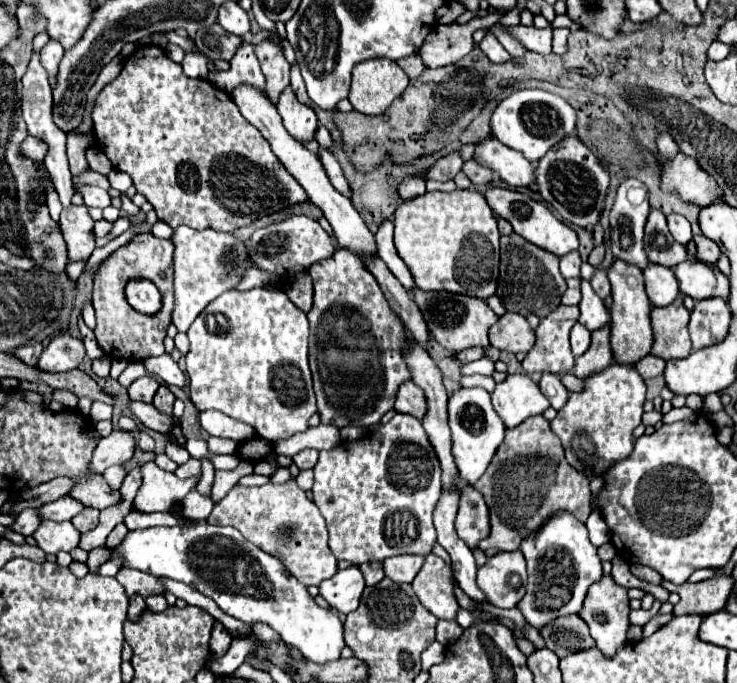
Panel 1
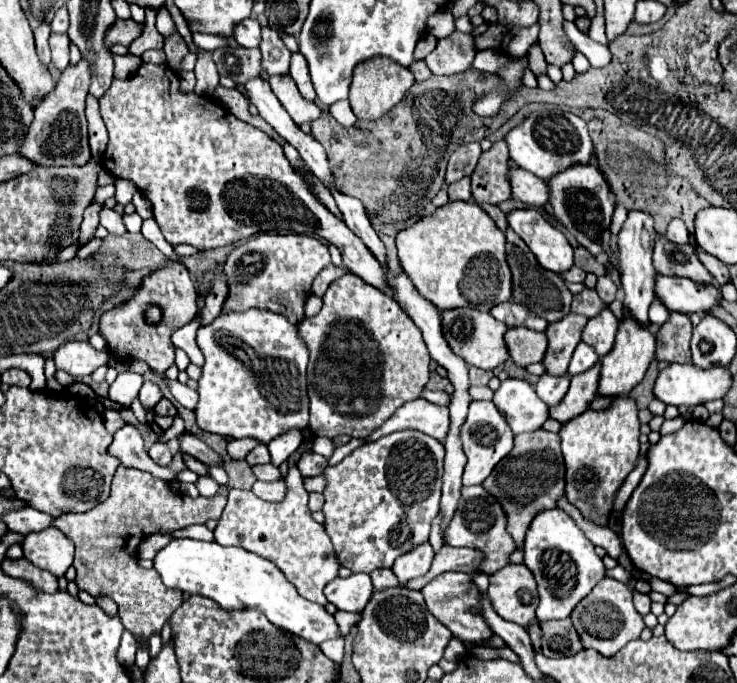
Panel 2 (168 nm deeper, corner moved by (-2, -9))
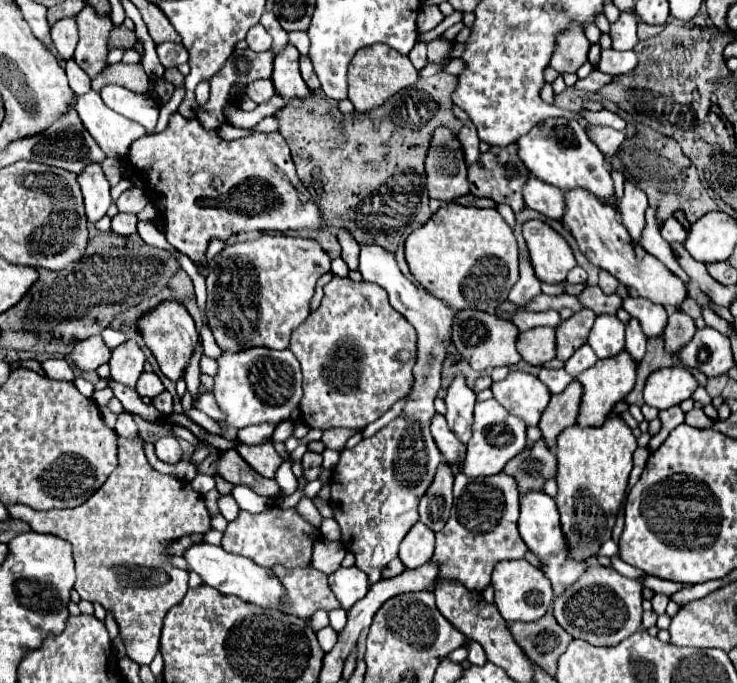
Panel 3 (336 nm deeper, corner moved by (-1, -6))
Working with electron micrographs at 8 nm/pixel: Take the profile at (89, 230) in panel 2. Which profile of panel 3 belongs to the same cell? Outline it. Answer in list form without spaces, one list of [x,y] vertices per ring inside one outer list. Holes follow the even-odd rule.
[[[89,163],[77,175],[77,181],[81,185],[81,193],[85,199],[87,219],[95,223],[107,213],[109,205],[113,203],[109,195],[109,181],[105,179],[105,173],[101,171],[101,163]]]

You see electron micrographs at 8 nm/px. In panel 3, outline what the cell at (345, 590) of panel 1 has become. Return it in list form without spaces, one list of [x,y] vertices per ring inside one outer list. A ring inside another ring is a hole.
[[[357,567],[337,569],[335,573],[329,575],[329,583],[331,583],[331,589],[333,589],[335,597],[341,601],[345,611],[351,609],[369,591],[367,575]]]

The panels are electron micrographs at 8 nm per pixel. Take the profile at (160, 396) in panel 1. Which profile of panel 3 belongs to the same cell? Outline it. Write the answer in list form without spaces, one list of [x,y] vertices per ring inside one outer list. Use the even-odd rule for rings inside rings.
[[[163,391],[163,393],[159,393],[157,397],[153,397],[151,403],[153,403],[159,411],[163,411],[163,413],[173,413],[173,399],[171,399],[171,393],[169,393],[169,391]]]

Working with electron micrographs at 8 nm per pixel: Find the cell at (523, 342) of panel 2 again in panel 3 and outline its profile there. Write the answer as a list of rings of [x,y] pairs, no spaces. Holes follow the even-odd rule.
[[[535,327],[525,333],[519,333],[517,351],[531,365],[543,365],[555,359],[555,329]]]

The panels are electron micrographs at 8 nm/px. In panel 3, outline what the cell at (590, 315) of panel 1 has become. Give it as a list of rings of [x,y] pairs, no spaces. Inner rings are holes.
[[[599,315],[589,333],[589,345],[599,359],[615,357],[625,349],[625,325],[615,315]]]

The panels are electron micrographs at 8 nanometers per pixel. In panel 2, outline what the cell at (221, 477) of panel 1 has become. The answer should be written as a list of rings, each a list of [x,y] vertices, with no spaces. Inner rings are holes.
[[[120,466],[114,474],[112,492],[106,502],[98,504],[90,512],[66,513],[56,518],[58,524],[54,526],[76,546],[74,568],[78,572],[78,588],[92,596],[110,596],[118,604],[118,616],[126,630],[130,630],[136,640],[146,642],[152,632],[162,630],[164,620],[182,604],[182,592],[166,588],[160,576],[154,576],[156,572],[144,570],[136,564],[136,548],[142,542],[142,534],[148,536],[154,532],[178,530],[190,524],[204,524],[210,518],[220,518],[228,490],[228,486],[220,486],[220,492],[212,498],[190,498],[172,492],[164,480],[158,480],[148,472]]]

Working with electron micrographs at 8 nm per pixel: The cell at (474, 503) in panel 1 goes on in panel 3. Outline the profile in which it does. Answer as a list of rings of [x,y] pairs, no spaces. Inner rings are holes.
[[[459,473],[455,477],[455,503],[451,509],[451,517],[445,523],[445,527],[437,533],[437,543],[435,543],[435,553],[431,557],[433,563],[439,565],[437,579],[427,585],[427,591],[433,591],[437,581],[457,581],[465,585],[465,589],[473,593],[483,593],[489,583],[495,563],[503,559],[521,559],[529,549],[519,537],[517,531],[517,519],[519,519],[519,489],[517,481],[509,475],[493,475],[493,477],[467,477],[465,473]]]

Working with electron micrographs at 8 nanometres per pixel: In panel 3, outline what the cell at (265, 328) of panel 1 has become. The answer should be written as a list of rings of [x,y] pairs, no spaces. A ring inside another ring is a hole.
[[[265,347],[247,349],[241,353],[223,353],[219,359],[219,373],[215,375],[215,399],[229,417],[227,427],[247,427],[257,423],[281,423],[289,419],[291,411],[299,407],[301,367],[289,349],[273,351]]]

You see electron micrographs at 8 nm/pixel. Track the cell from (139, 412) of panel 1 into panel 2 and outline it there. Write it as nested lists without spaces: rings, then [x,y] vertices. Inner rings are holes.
[[[184,432],[178,436],[180,440],[180,448],[182,452],[194,456],[196,460],[204,462],[204,464],[220,464],[220,456],[214,454],[198,436],[194,436],[192,432]]]

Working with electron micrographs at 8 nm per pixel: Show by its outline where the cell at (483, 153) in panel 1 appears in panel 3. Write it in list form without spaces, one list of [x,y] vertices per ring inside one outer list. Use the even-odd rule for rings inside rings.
[[[529,177],[523,189],[527,207],[539,211],[541,215],[561,221],[565,215],[565,193],[553,185],[545,185],[535,177]]]

